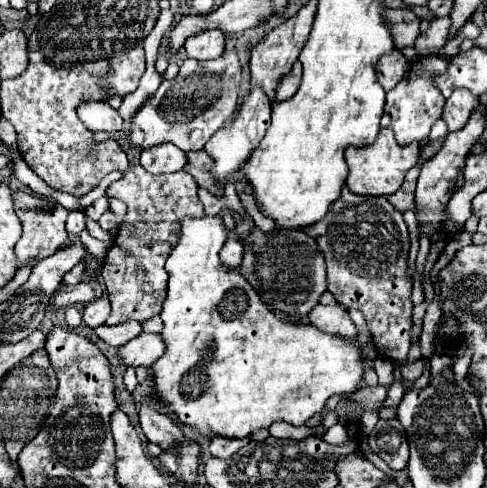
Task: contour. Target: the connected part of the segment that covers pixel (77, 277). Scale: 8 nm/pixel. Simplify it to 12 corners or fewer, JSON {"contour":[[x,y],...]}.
{"contour":[[80,262],[64,276],[66,286],[74,286],[84,276],[84,264]]}

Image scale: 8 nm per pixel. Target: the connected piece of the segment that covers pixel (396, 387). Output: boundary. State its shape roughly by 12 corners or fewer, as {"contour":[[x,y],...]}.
{"contour":[[400,380],[388,388],[384,406],[394,406],[402,400],[404,388]]}

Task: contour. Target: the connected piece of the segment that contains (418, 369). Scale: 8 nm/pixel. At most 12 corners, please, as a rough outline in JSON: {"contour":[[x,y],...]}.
{"contour":[[422,360],[400,366],[402,378],[414,382],[424,370]]}

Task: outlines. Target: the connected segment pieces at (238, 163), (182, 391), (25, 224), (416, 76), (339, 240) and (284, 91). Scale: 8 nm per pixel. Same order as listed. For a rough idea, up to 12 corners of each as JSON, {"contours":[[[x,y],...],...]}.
{"contours":[[[250,90],[236,118],[204,146],[212,174],[234,178],[270,126],[270,102]],[[218,216],[166,260],[154,402],[204,436],[302,426],[360,344],[274,316]],[[14,192],[24,234],[20,266],[70,242],[68,210],[52,198]],[[422,56],[386,94],[400,146],[428,140],[444,96],[432,78],[442,56]],[[346,186],[316,238],[336,302],[380,356],[412,336],[410,236],[382,196]],[[294,62],[290,76],[282,78],[278,100],[290,100],[302,80],[302,64]]]}

